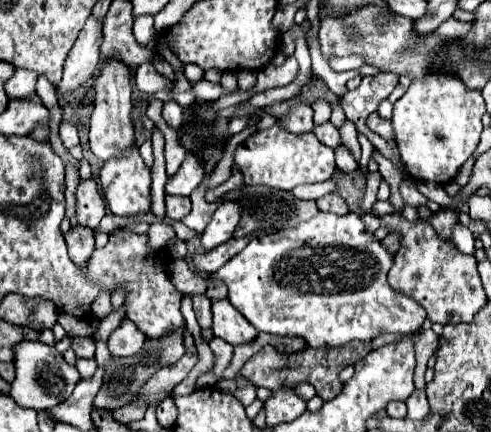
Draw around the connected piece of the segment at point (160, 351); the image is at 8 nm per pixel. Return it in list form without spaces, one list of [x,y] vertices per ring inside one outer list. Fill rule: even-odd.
[[[183,328],[177,330],[177,332],[173,332],[173,334],[163,336],[159,340],[147,340],[147,346],[139,354],[127,356],[127,358],[115,358],[115,356],[111,356],[109,348],[105,346],[105,342],[97,342],[95,360],[97,360],[99,366],[105,368],[105,376],[103,376],[103,386],[101,386],[101,390],[95,396],[93,408],[113,412],[113,410],[129,404],[141,392],[141,388],[145,386],[145,382],[155,372],[159,372],[159,368],[175,364],[183,356],[183,352],[185,352],[185,346],[183,346]]]

